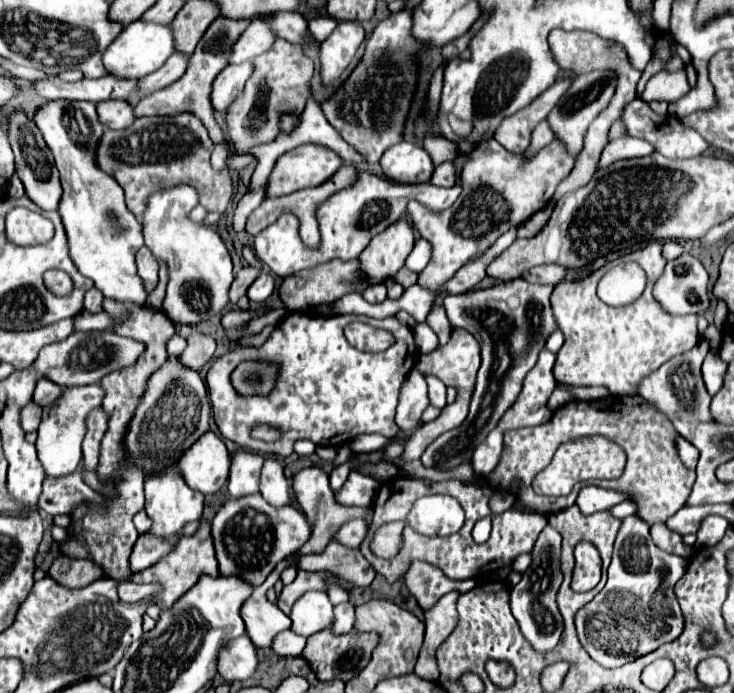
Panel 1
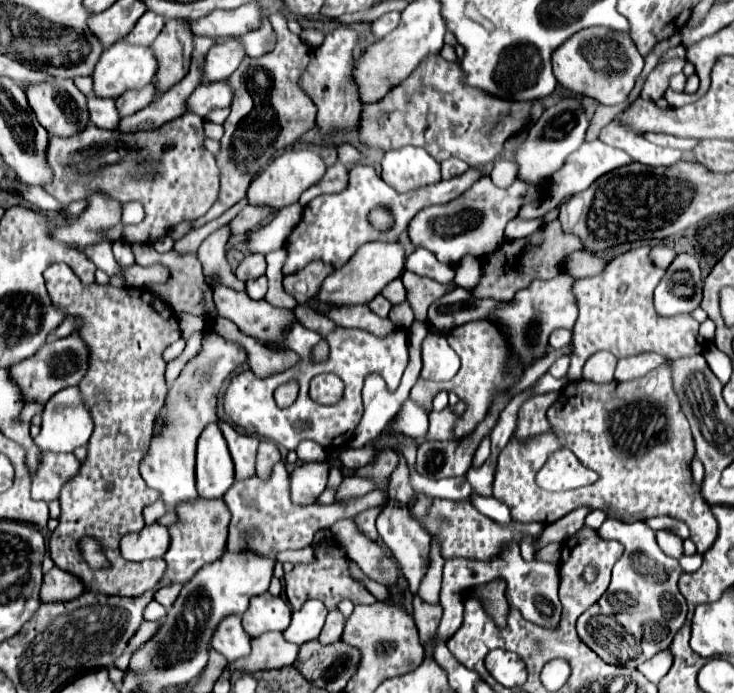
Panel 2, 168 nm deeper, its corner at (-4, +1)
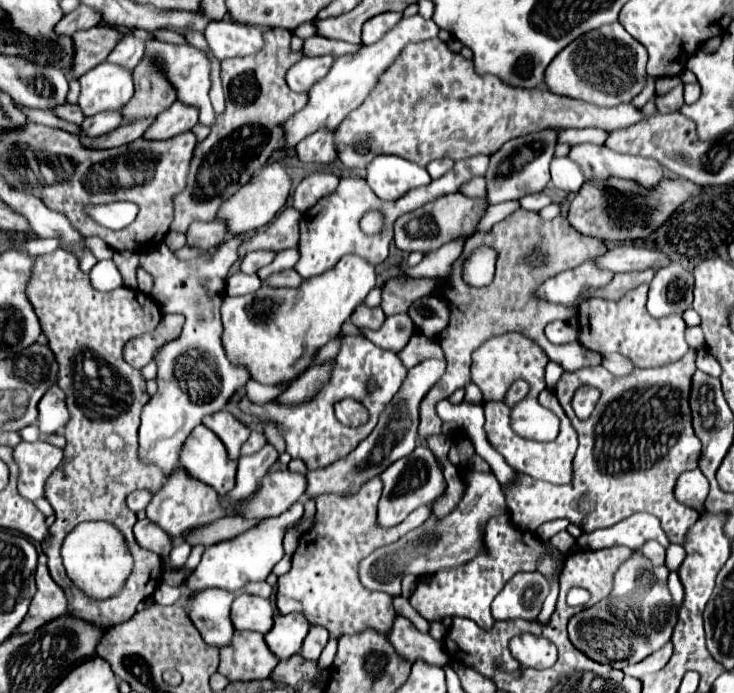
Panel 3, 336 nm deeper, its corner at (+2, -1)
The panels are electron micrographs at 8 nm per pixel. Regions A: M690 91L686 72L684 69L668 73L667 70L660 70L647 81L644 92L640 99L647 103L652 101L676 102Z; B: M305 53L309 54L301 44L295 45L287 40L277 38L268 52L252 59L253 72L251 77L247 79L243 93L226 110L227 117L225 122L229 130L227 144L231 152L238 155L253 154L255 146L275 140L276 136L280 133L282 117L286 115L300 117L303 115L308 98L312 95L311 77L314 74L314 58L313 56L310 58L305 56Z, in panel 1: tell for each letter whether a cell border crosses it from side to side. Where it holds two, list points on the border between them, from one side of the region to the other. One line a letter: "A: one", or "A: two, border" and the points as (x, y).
A: one
B: one

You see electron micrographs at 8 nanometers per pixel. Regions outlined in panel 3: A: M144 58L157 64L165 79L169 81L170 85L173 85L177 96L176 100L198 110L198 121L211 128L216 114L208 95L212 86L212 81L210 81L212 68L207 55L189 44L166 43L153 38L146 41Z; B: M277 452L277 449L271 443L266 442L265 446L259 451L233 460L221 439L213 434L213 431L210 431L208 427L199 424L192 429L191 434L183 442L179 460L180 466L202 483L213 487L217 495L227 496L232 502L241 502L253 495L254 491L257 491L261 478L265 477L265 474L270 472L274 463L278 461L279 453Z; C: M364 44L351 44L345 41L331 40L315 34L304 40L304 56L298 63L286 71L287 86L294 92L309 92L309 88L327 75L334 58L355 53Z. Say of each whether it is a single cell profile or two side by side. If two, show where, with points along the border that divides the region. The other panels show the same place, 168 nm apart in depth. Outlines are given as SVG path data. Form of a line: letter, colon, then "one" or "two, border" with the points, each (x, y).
A: one
B: two, border (238, 460), (234, 485), (226, 495)
C: two, border (304, 56), (329, 54), (333, 58)

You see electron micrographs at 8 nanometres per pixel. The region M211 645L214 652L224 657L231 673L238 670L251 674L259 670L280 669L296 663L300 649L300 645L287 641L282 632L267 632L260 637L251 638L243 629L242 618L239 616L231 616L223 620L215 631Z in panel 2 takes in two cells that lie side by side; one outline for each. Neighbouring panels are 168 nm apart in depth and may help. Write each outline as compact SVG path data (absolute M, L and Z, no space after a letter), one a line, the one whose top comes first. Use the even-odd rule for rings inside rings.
M231 616L223 620L211 645L214 652L224 657L227 667L251 654L251 636L243 629L242 618Z
M282 632L263 633L260 637L251 638L251 654L242 658L242 660L238 660L235 664L231 664L229 669L231 673L238 670L251 674L255 674L259 670L280 669L280 667L296 663L299 649L300 645L287 641Z

